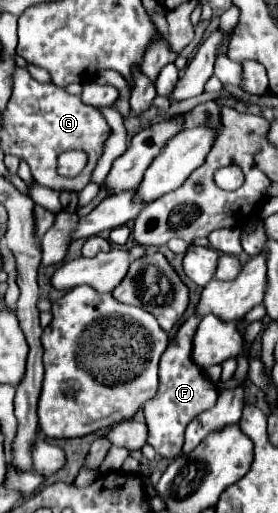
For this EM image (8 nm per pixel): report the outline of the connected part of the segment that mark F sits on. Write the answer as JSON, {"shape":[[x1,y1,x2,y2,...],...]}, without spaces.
{"shape":[[194,314,180,326,178,334,174,336,174,340,170,342,170,346,166,348,166,352,160,358,158,392,142,408,144,418,146,418,146,426,148,426,148,444,156,450,156,454,160,454,162,458,168,458,168,460,180,456,186,426,198,414,202,414,204,410,210,410,216,404,216,398,218,398,216,386,208,378,204,378,204,372,198,370,198,366,194,366,194,362,190,360,192,336,196,332,198,322,200,322,200,318]]}

